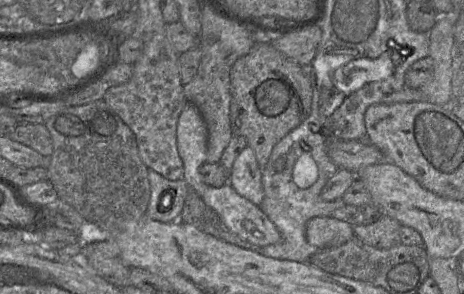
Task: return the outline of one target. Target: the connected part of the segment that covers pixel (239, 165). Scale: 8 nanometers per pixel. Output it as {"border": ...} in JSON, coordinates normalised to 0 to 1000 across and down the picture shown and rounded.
{"border":[[[532,493],[504,548],[491,622],[522,670],[554,701],[563,694],[569,673],[565,575],[539,497]]]}

